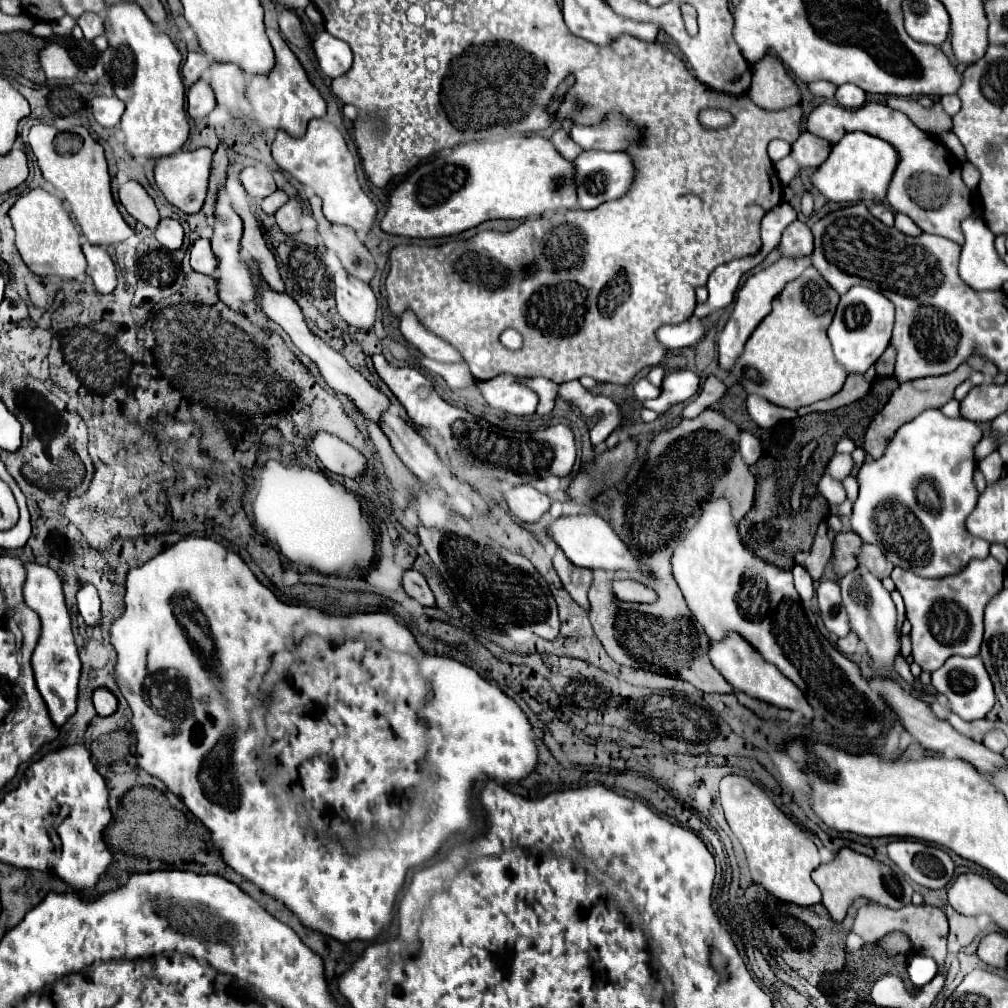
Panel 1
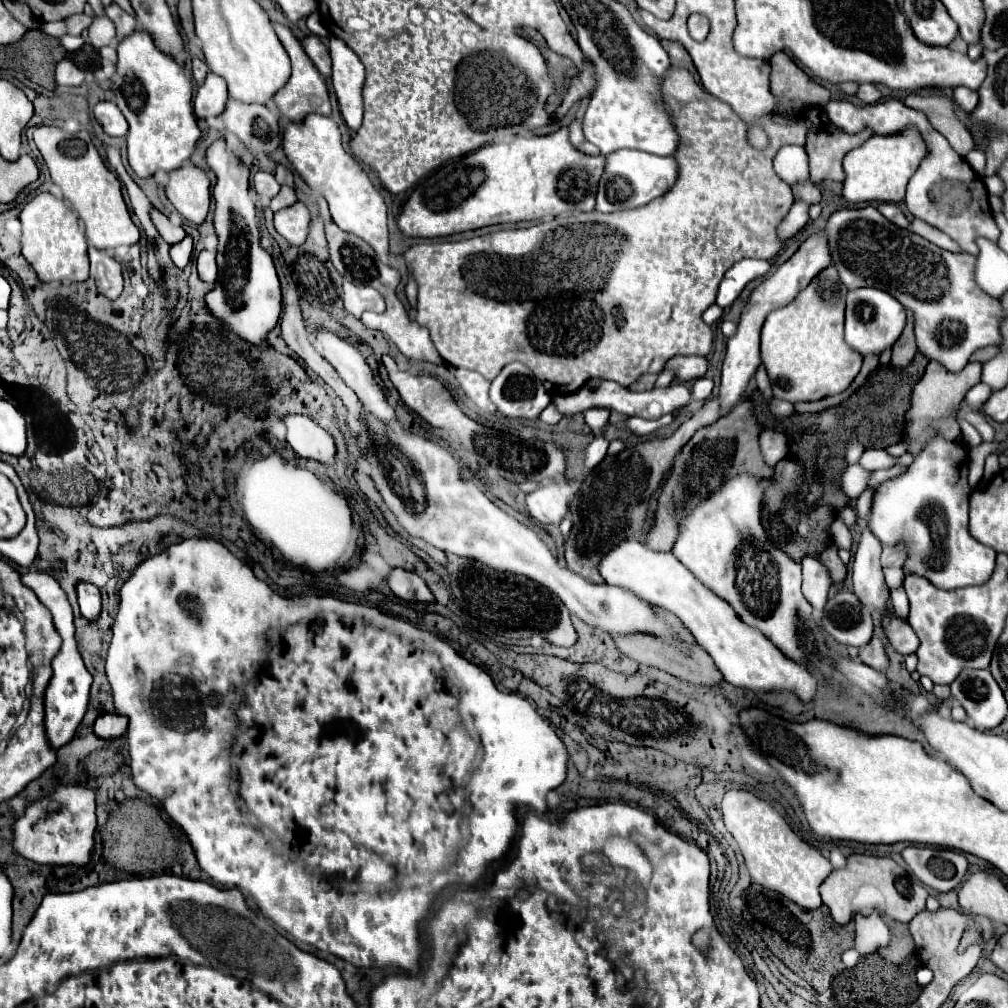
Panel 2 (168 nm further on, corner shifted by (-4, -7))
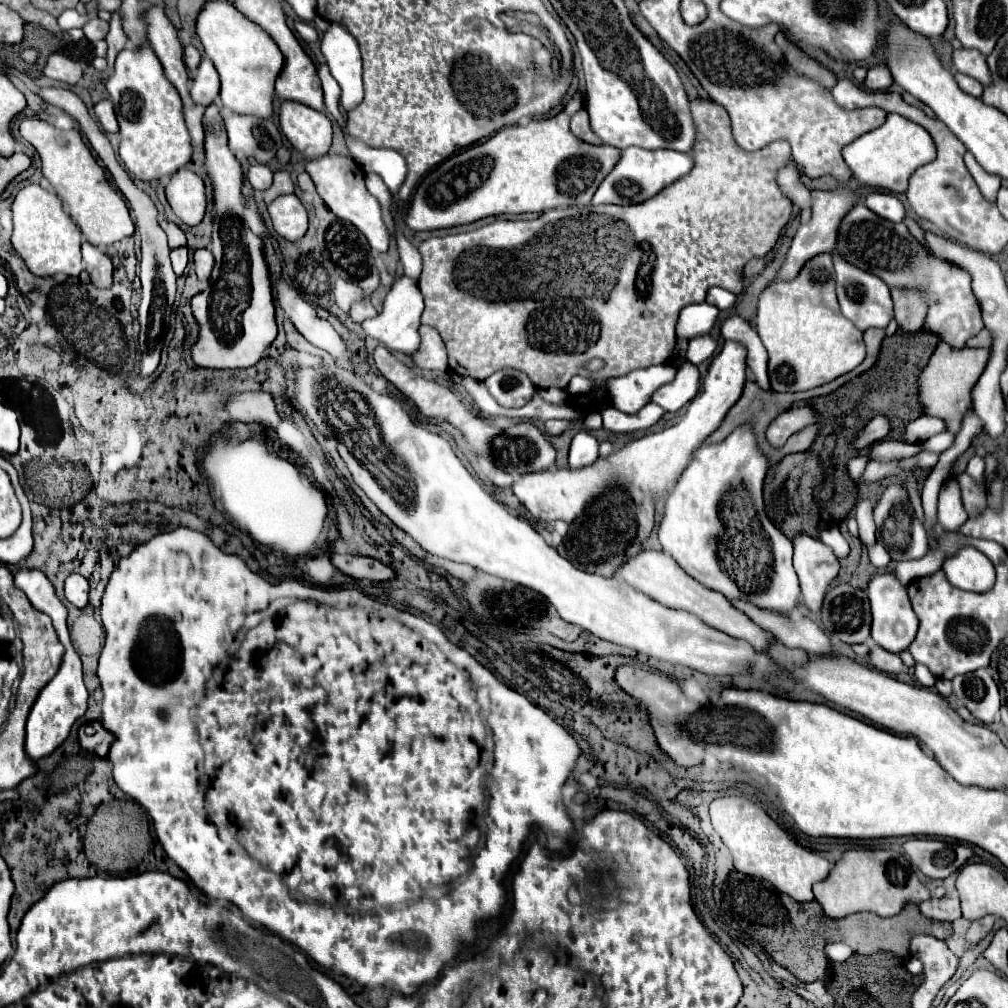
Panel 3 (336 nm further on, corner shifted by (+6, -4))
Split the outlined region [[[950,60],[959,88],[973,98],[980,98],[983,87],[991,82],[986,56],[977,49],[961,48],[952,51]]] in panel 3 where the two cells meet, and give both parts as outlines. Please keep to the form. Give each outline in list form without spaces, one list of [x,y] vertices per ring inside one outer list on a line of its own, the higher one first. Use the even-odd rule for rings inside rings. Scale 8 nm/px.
[[[961,48],[953,50],[950,55],[953,72],[960,72],[977,80],[983,87],[990,84],[990,72],[986,56],[977,49]]]
[[[954,72],[954,79],[959,88],[966,92],[966,94],[969,94],[969,96],[973,96],[973,98],[980,98],[982,96],[983,85],[977,82],[977,80],[960,72]]]

